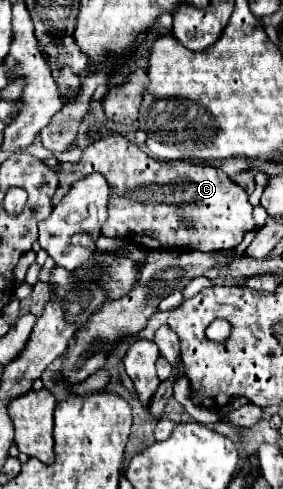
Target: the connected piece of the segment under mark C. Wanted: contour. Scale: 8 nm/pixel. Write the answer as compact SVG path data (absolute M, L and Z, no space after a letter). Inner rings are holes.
M123 135L103 137L91 143L79 161L59 165L59 187L53 195L53 205L61 201L77 179L91 173L101 173L111 185L109 217L99 231L105 237L123 237L139 247L157 251L219 251L235 249L255 225L253 205L245 189L235 185L219 167L193 161L153 161ZM179 217L195 221L195 227L185 229Z

